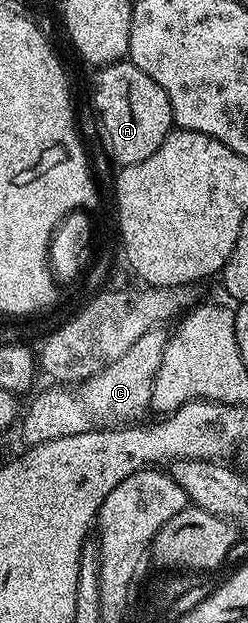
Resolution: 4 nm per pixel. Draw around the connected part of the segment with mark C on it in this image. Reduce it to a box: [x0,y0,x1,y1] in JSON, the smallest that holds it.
[20,328,167,447]

